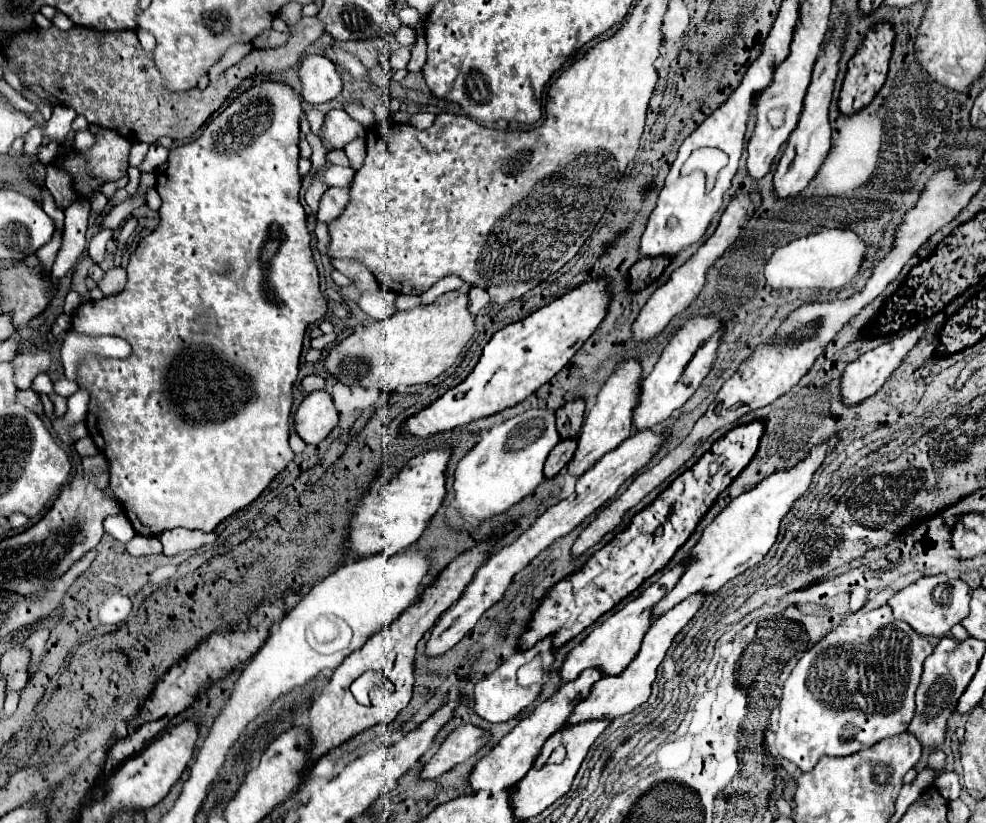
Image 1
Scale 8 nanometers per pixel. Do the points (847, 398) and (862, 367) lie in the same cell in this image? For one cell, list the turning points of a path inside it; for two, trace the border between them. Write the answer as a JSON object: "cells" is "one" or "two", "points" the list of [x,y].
{"cells":"one","points":[[859,383]]}

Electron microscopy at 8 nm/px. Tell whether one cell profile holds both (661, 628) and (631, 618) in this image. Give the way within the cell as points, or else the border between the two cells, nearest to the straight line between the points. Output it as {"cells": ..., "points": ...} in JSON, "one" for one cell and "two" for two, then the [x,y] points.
{"cells":"two","points":[[603,676],[615,677],[626,669],[630,661],[638,654],[642,639],[655,618]]}

